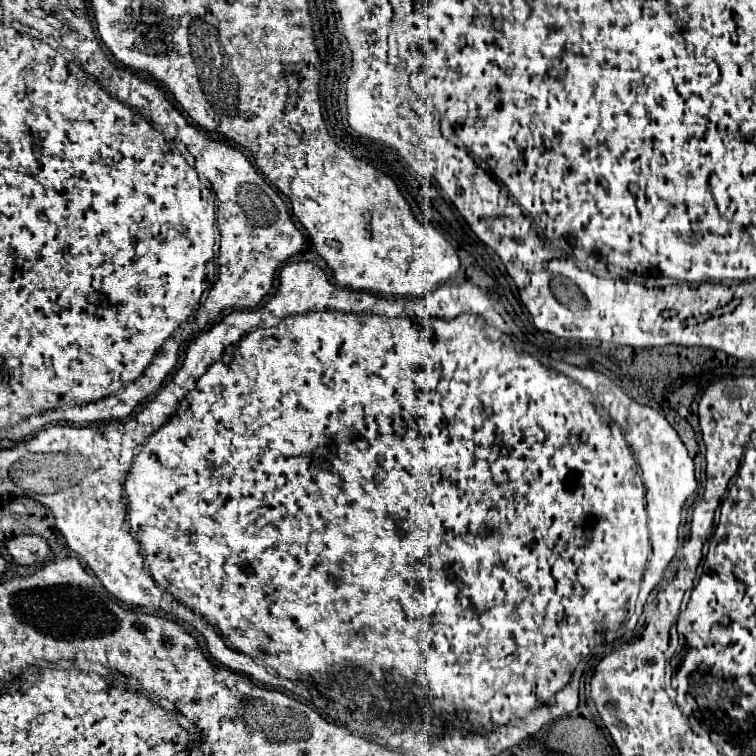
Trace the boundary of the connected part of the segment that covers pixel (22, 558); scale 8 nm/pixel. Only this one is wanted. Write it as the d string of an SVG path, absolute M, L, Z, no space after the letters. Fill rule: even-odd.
M25 534L25 536L15 536L5 544L9 556L23 566L31 564L41 564L49 558L49 544L41 536Z

